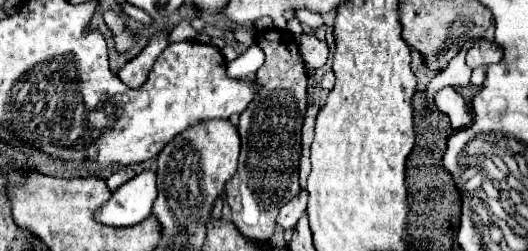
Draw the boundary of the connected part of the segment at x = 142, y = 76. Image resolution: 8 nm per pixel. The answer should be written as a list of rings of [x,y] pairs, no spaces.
[[[162,32],[158,36],[154,36],[148,46],[134,58],[130,60],[126,66],[120,68],[118,78],[132,90],[140,88],[146,80],[148,80],[148,72],[152,68],[152,64],[156,62],[158,54],[168,46],[168,32]]]

